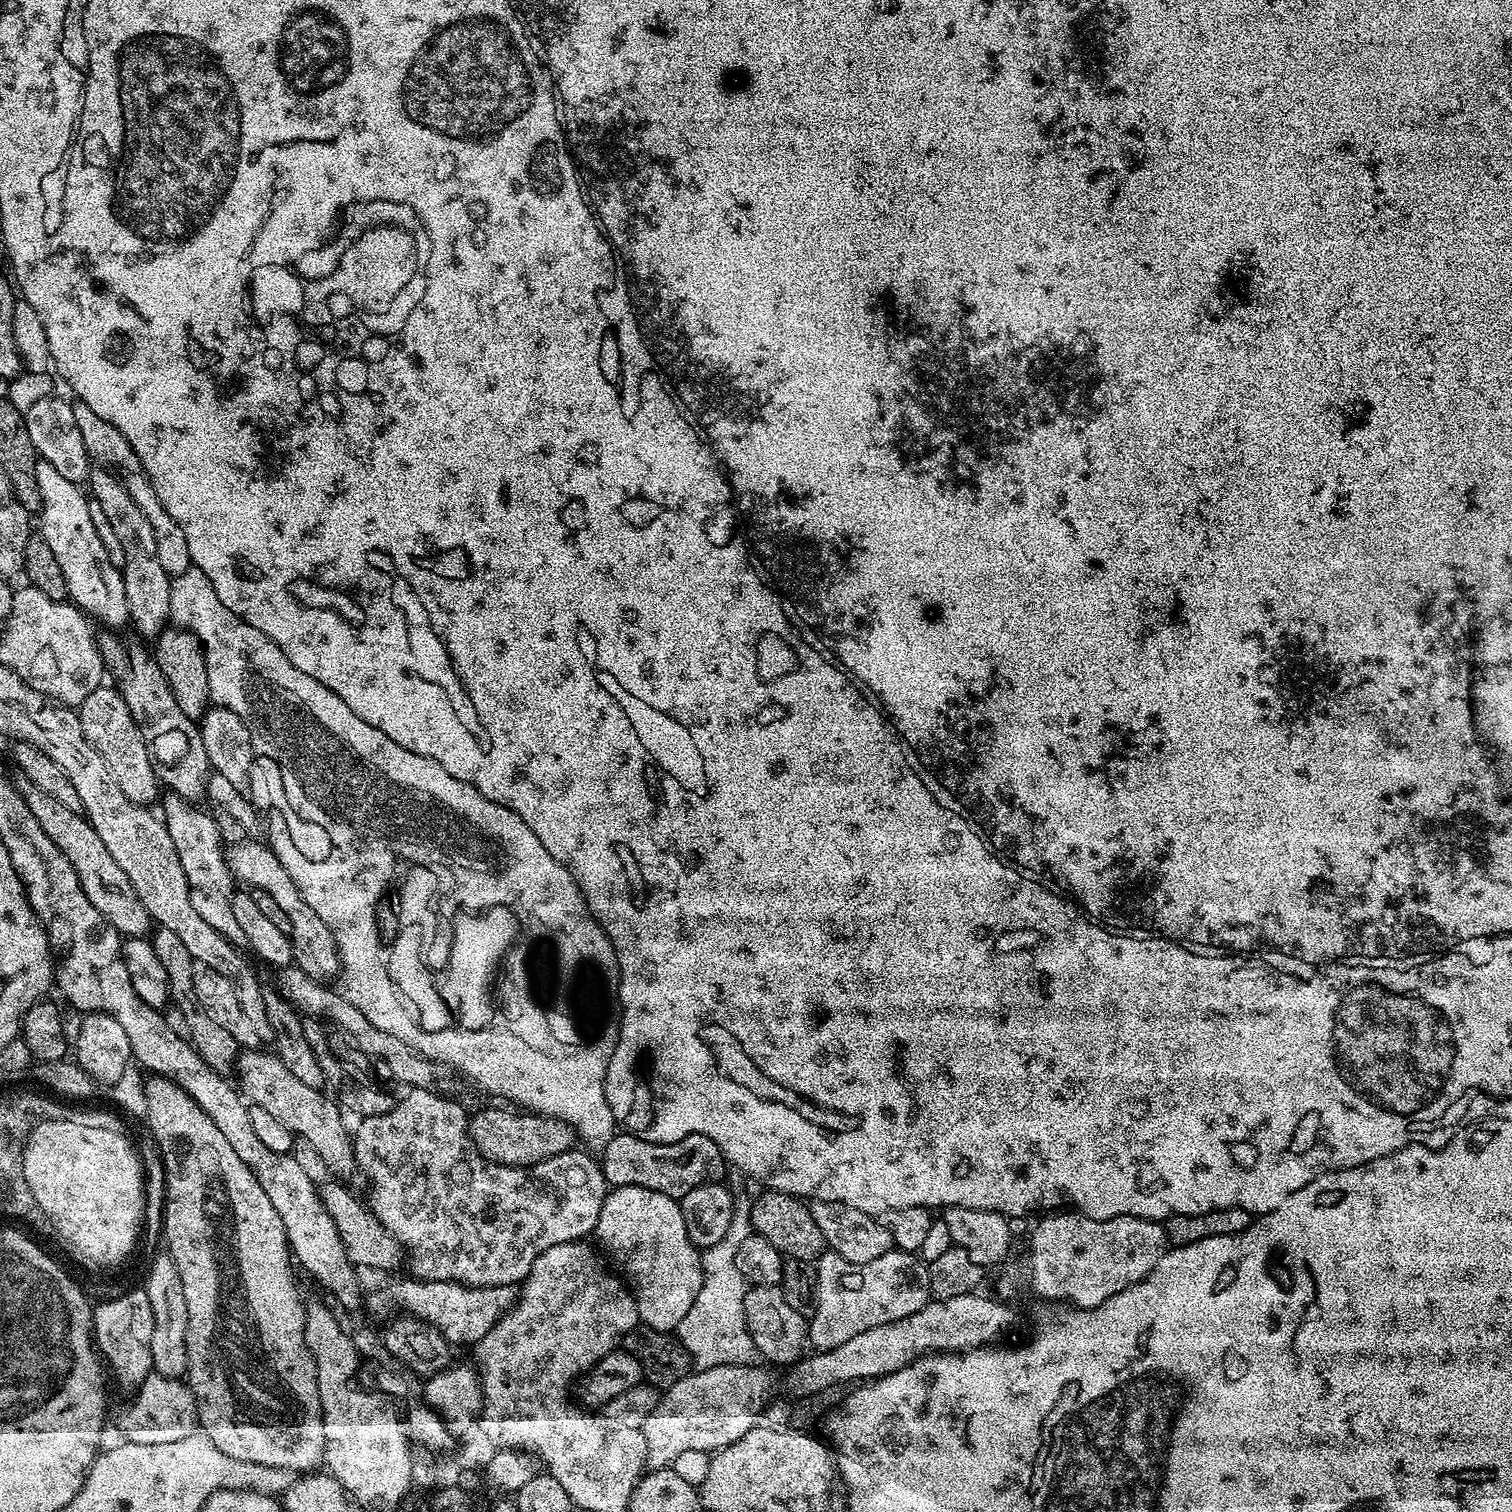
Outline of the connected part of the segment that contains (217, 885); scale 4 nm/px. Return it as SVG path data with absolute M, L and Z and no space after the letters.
M168 792L163 800L162 819L170 838L174 840L174 850L178 852L178 862L186 876L190 906L194 906L203 921L220 932L233 946L243 945L244 935L232 909L232 871L228 868L226 848L218 834L215 819L196 808L200 806L193 801L182 799L176 792Z

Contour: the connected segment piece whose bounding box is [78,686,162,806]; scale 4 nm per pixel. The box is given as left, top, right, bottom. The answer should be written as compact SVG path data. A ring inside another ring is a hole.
M101 686L79 704L78 711L86 742L90 742L90 746L102 754L102 762L108 764L110 774L114 774L114 782L118 782L122 794L126 794L126 798L135 804L155 805L156 795L158 800L162 785L154 774L154 766L150 766L150 754L146 754L146 742L142 742L138 726L134 726L130 706L126 706L120 693L115 687Z

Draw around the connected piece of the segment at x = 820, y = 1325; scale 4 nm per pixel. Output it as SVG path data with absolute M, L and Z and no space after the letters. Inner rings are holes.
M825 1250L815 1265L816 1291L808 1335L816 1350L834 1349L870 1327L907 1318L922 1310L932 1294L928 1264L914 1252L893 1250L874 1258L874 1262L855 1264Z

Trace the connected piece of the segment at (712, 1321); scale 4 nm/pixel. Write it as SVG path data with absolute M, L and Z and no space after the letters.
M737 1195L733 1199L730 1230L726 1230L722 1242L714 1242L714 1246L703 1249L700 1265L704 1273L698 1298L694 1298L694 1306L686 1310L686 1318L682 1318L674 1330L680 1345L688 1351L691 1363L697 1369L752 1364L758 1356L744 1317L744 1303L750 1285L744 1279L742 1270L738 1270L736 1261L742 1238L753 1235L752 1201L751 1195Z

